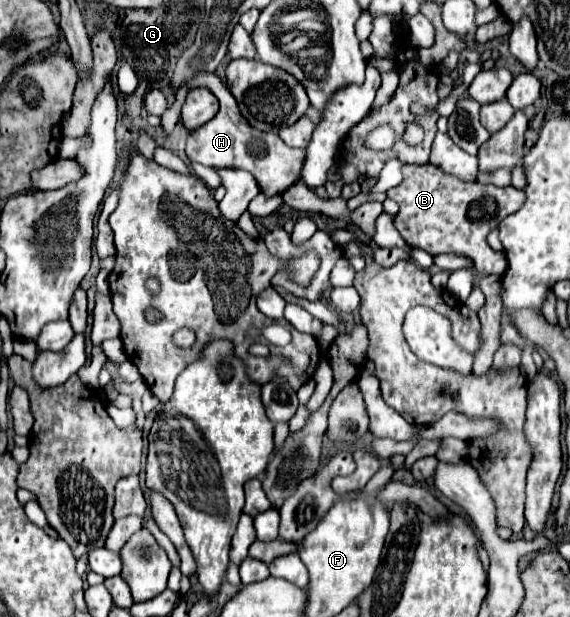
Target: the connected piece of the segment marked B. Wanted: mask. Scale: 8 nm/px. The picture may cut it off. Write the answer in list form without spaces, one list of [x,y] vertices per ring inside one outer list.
[[[403,165],[403,181],[387,191],[387,197],[397,201],[399,213],[395,215],[395,227],[401,237],[425,249],[431,255],[461,253],[473,259],[479,273],[503,275],[507,271],[507,259],[503,253],[493,251],[485,237],[495,229],[505,215],[515,213],[525,203],[525,193],[515,187],[499,189],[495,185],[481,185],[477,181],[467,183],[451,175],[443,175],[439,167]]]

